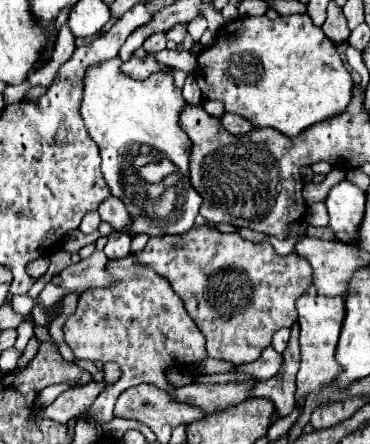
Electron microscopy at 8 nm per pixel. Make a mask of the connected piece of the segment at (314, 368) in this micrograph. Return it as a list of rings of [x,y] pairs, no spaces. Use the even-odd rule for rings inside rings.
[[[308,288],[298,300],[296,300],[296,310],[298,310],[298,326],[300,326],[300,350],[302,350],[302,364],[298,372],[298,390],[296,398],[304,398],[310,392],[316,392],[330,384],[342,368],[334,360],[334,350],[338,342],[342,322],[345,316],[344,298],[326,298],[316,292],[316,288]]]

